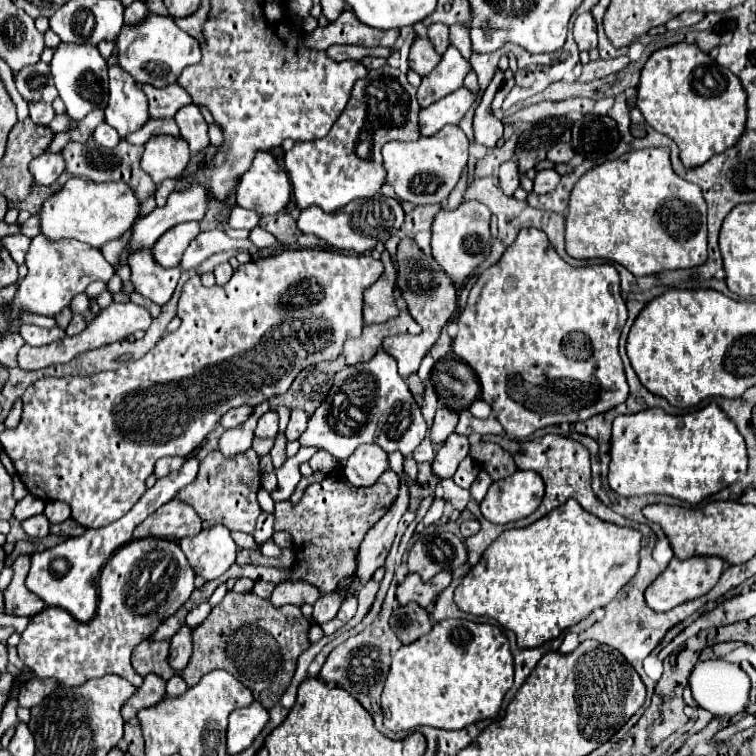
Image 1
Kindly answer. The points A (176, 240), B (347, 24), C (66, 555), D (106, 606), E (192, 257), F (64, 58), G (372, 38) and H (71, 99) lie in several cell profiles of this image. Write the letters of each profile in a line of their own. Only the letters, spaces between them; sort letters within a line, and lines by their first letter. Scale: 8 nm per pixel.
A
B G
C
D
E
F H

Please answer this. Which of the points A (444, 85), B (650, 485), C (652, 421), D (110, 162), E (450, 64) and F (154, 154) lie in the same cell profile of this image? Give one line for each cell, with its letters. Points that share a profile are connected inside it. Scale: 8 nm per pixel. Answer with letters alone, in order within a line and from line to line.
A E
B C
D
F

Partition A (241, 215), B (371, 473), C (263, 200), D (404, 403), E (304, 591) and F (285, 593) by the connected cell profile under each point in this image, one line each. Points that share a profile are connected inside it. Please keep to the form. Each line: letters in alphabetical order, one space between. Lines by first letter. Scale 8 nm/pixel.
A
B
C
D
E F

